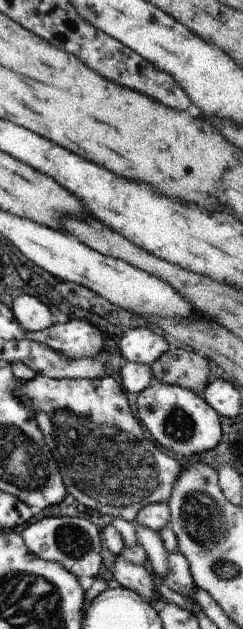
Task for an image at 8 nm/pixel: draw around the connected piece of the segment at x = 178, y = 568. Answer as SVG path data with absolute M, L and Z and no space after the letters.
M167 552L167 564L169 564L169 574L158 578L167 588L173 589L179 594L183 594L185 598L189 598L191 602L196 602L193 598L195 588L193 577L190 573L190 566L187 559L179 552Z

